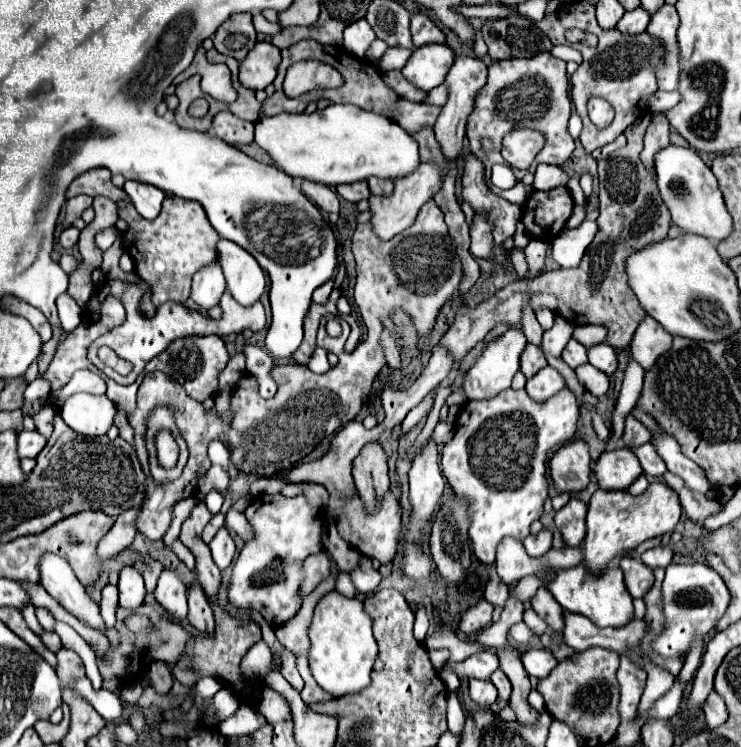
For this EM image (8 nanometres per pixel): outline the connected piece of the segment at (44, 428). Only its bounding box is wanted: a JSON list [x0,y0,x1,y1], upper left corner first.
[34,405,56,437]

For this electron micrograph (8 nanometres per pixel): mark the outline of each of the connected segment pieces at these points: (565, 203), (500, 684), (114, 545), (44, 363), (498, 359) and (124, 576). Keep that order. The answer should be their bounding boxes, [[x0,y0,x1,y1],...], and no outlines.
[[522,187,572,243],[490,669,512,701],[98,507,140,561],[38,327,62,375],[462,329,526,399],[118,567,146,609]]

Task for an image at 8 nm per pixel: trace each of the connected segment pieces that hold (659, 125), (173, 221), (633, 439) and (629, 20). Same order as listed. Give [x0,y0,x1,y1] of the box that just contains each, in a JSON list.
[[642,113,670,171],[116,196,220,307],[622,415,652,449],[616,7,650,35]]

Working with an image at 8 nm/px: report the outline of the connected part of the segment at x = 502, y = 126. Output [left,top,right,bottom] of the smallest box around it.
[466,53,574,183]

